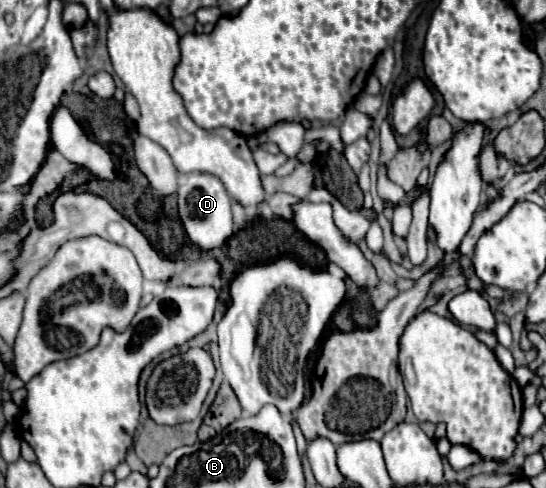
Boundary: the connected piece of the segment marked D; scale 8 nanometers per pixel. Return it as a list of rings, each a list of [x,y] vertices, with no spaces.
[[[190,172],[180,178],[178,216],[182,220],[182,226],[188,234],[188,238],[204,250],[222,248],[222,244],[234,234],[230,196],[228,196],[222,180],[218,180],[216,176],[210,176],[206,172]]]

